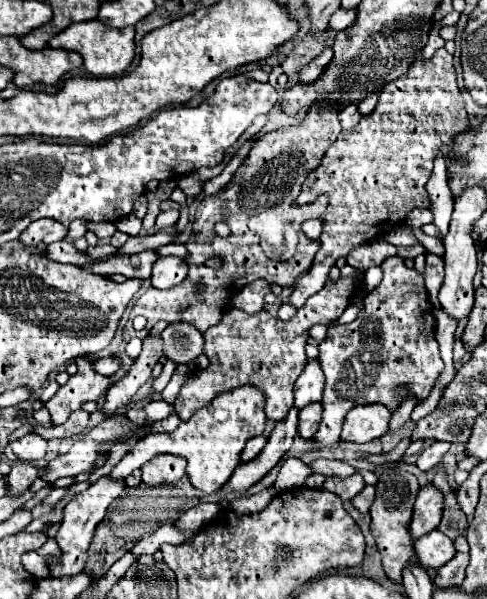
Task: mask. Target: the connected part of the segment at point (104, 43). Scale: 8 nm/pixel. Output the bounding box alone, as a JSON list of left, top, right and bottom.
[51,20,135,76]

